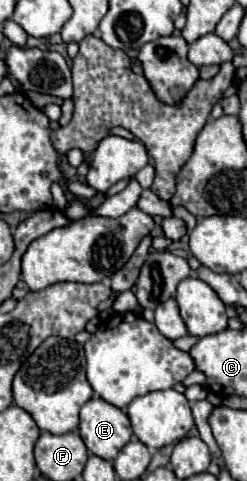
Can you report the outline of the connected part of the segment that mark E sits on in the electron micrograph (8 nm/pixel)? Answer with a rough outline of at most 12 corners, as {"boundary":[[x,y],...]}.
{"boundary":[[100,396],[80,408],[86,448],[114,460],[132,438],[126,412]]}

